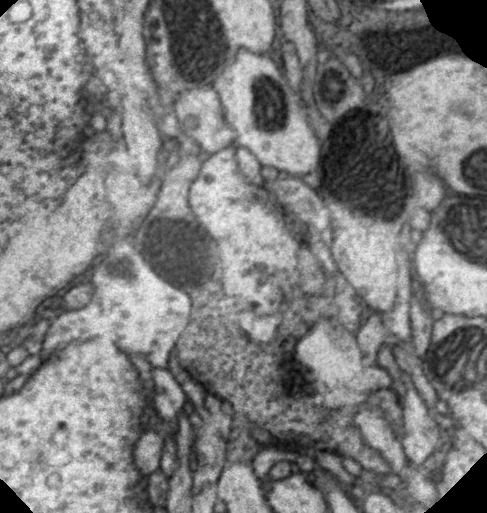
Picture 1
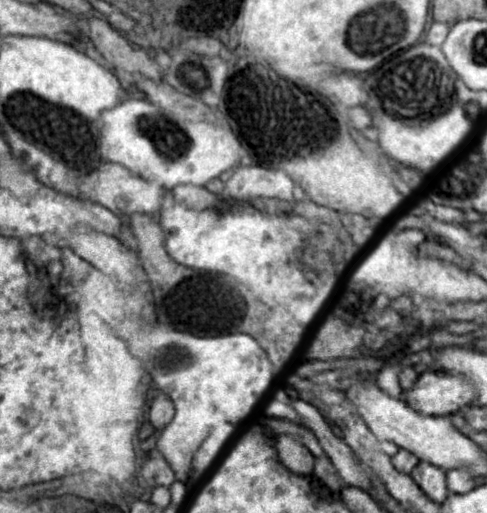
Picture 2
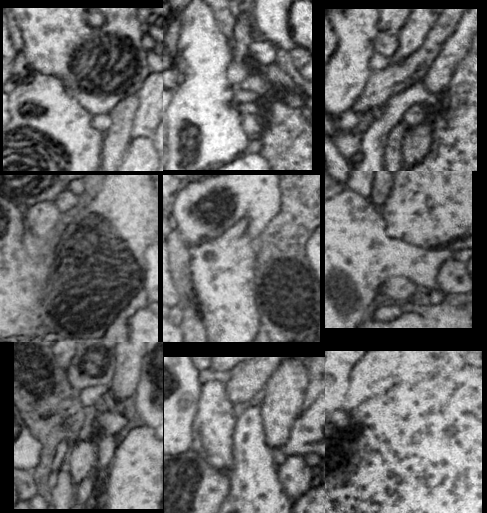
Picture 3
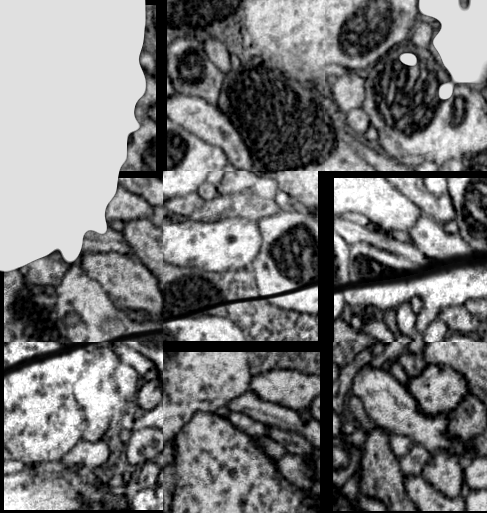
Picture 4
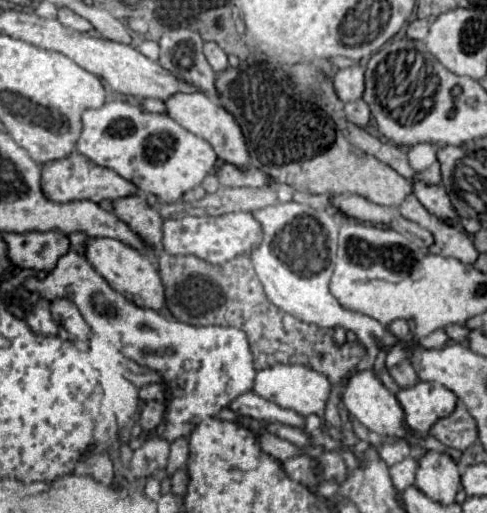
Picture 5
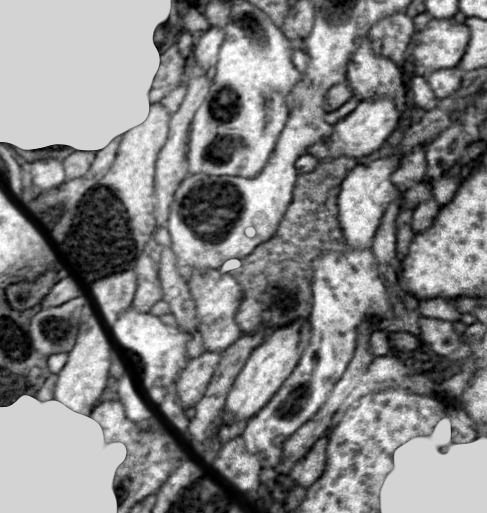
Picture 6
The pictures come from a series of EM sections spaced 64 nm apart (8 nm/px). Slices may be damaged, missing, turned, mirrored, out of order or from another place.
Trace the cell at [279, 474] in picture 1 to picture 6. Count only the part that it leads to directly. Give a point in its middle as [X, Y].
[336, 96]

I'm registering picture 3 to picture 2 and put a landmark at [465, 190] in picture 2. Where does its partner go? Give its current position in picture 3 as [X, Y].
[126, 49]

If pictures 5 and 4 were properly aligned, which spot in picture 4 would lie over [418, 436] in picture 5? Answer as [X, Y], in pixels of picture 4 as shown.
[423, 426]

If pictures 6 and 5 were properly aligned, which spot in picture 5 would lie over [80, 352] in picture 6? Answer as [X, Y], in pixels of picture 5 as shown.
[155, 72]

